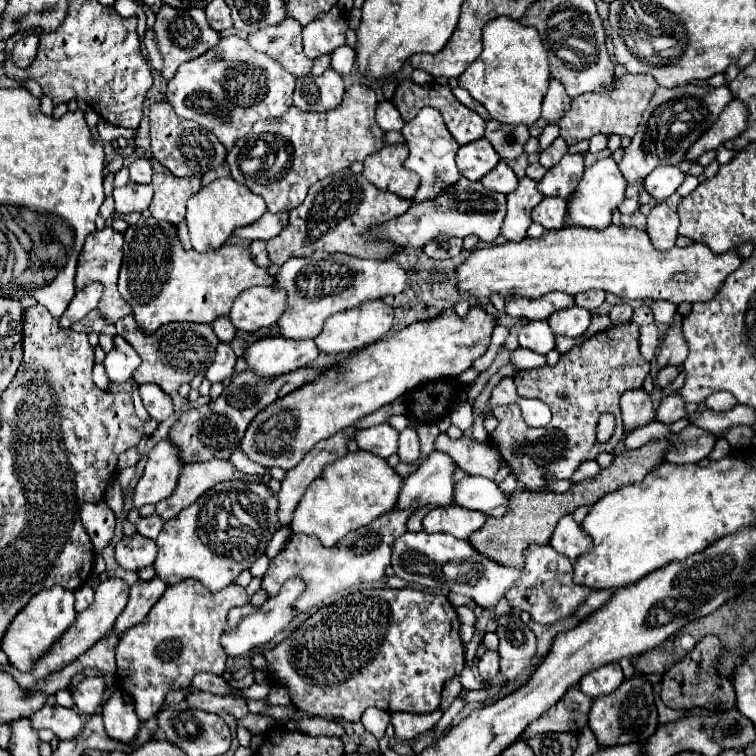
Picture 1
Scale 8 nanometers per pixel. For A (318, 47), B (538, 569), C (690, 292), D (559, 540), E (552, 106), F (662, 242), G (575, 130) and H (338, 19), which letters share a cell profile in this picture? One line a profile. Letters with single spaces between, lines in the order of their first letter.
A H
B
C
D
E
F
G

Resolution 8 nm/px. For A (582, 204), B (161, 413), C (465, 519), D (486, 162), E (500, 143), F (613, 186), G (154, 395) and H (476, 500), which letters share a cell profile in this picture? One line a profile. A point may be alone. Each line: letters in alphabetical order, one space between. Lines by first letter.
A F
B G
C
D
E
H

